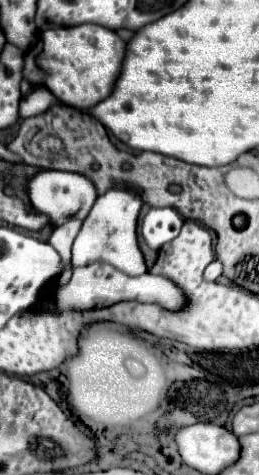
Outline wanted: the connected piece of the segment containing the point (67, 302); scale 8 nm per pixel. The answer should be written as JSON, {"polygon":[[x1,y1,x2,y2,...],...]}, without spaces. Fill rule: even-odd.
{"polygon":[[91,264,85,268,79,268,73,272,71,280,55,288,51,294,51,306,49,310,91,310,91,308,105,308,113,306,123,300,137,300,137,302,157,302,159,306,167,310,177,310,185,304,183,292,167,278,163,276,137,276,131,278,123,272,117,272,117,268,109,264]]}

